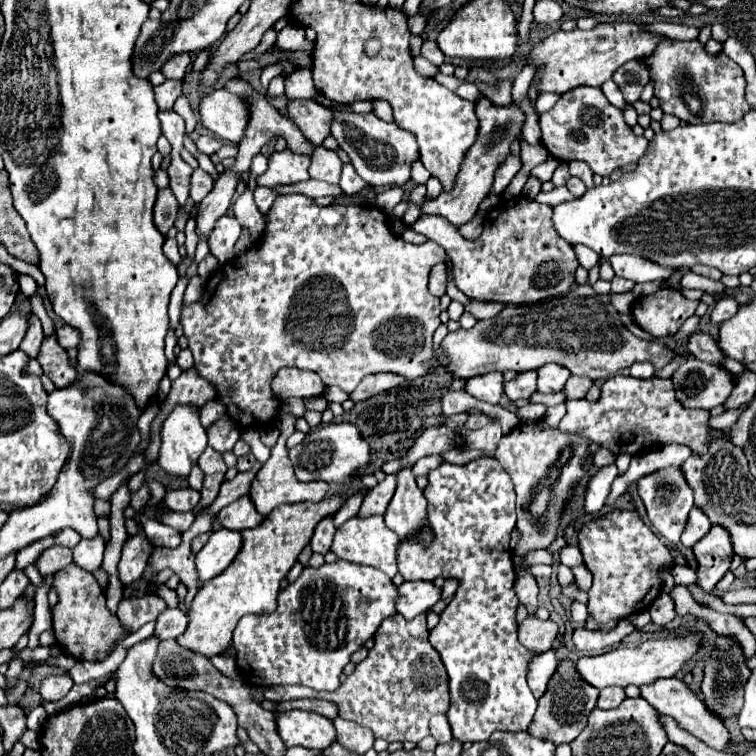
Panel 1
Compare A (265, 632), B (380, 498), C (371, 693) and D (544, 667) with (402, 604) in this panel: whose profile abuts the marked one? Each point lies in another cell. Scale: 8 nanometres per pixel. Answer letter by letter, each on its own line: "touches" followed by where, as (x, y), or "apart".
A: touches (395, 601)
B: apart
C: touches (410, 618)
D: apart

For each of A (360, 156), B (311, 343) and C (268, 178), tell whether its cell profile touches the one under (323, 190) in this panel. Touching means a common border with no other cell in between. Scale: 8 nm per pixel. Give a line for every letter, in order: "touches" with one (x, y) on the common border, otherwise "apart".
A: apart
B: touches (298, 193)
C: touches (291, 184)

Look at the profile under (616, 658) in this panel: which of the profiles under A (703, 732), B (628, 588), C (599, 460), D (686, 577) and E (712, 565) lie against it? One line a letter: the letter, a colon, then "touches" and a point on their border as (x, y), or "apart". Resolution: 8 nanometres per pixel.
A: touches (656, 680)
B: apart
C: apart
D: apart
E: apart

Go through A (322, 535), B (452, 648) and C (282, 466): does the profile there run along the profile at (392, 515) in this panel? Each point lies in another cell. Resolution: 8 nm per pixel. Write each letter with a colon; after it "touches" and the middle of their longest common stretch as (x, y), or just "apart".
A: apart
B: touches (427, 524)
C: apart

